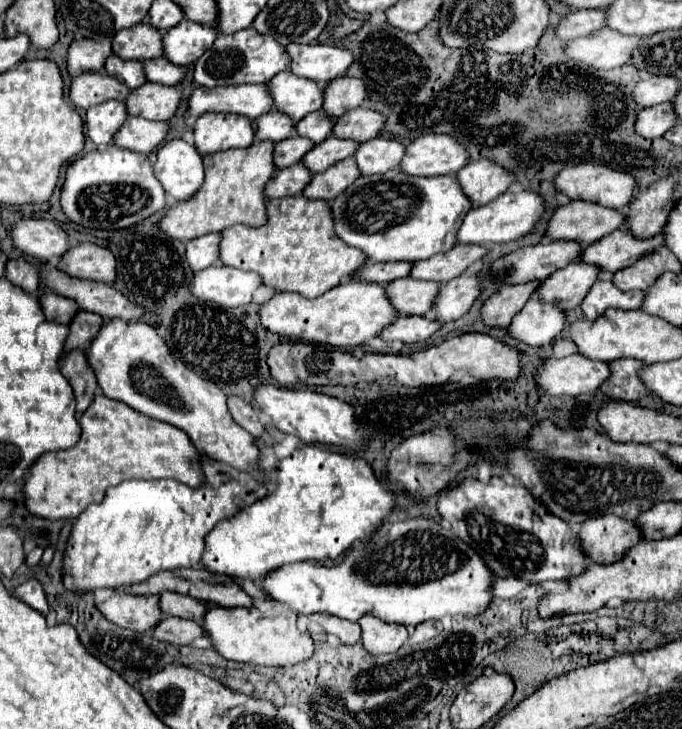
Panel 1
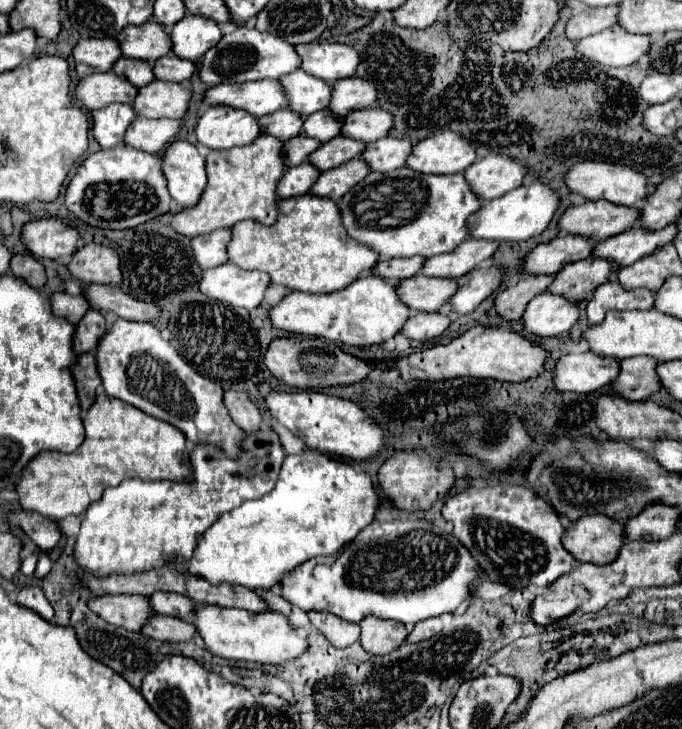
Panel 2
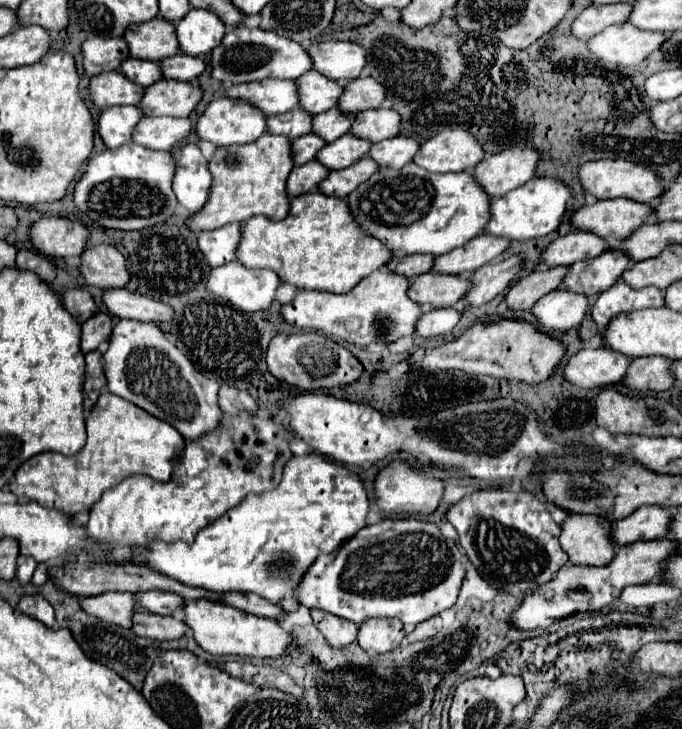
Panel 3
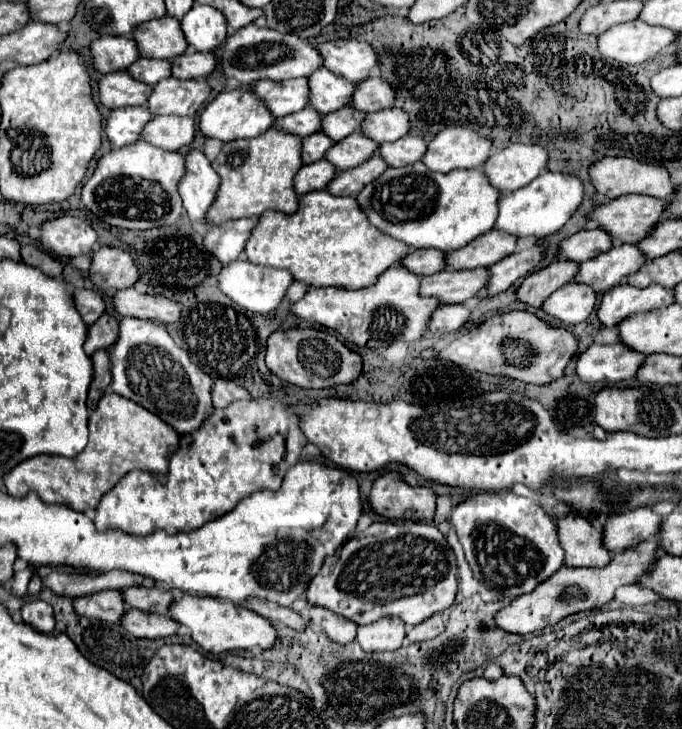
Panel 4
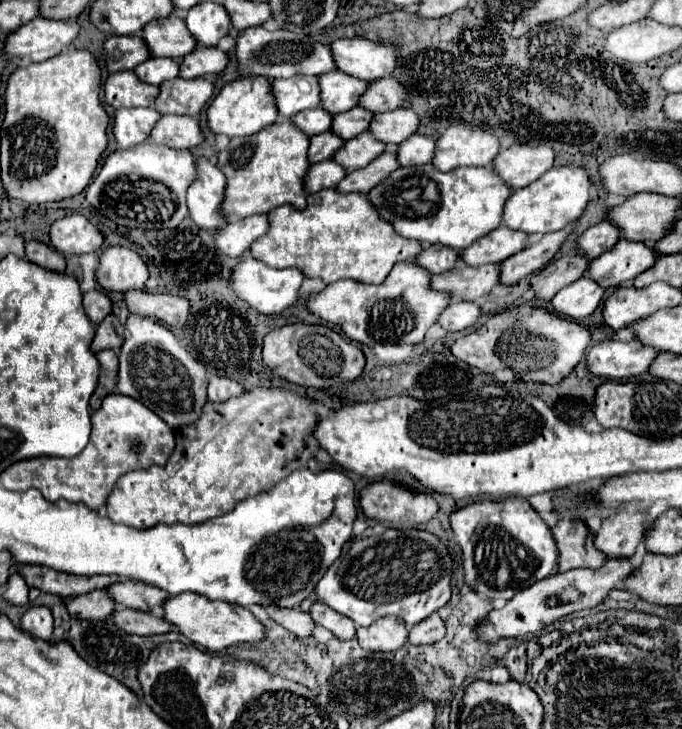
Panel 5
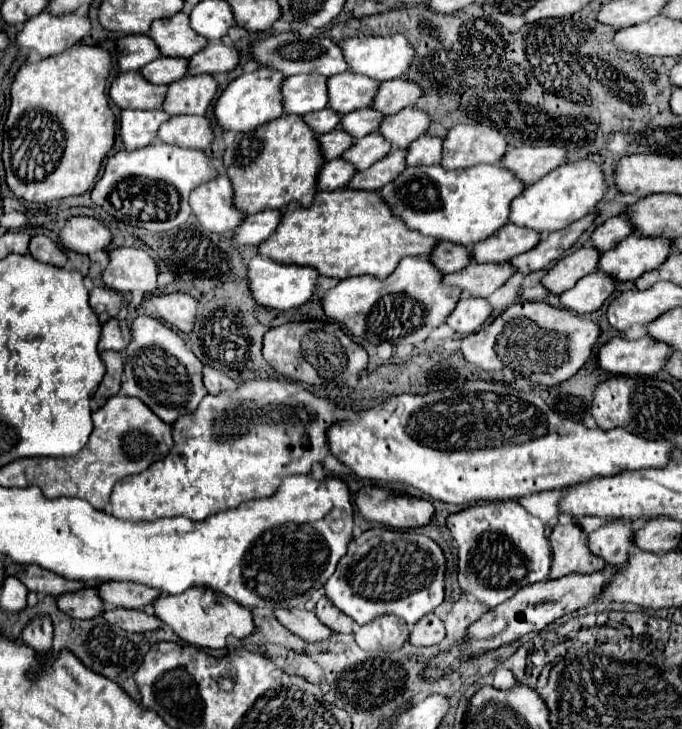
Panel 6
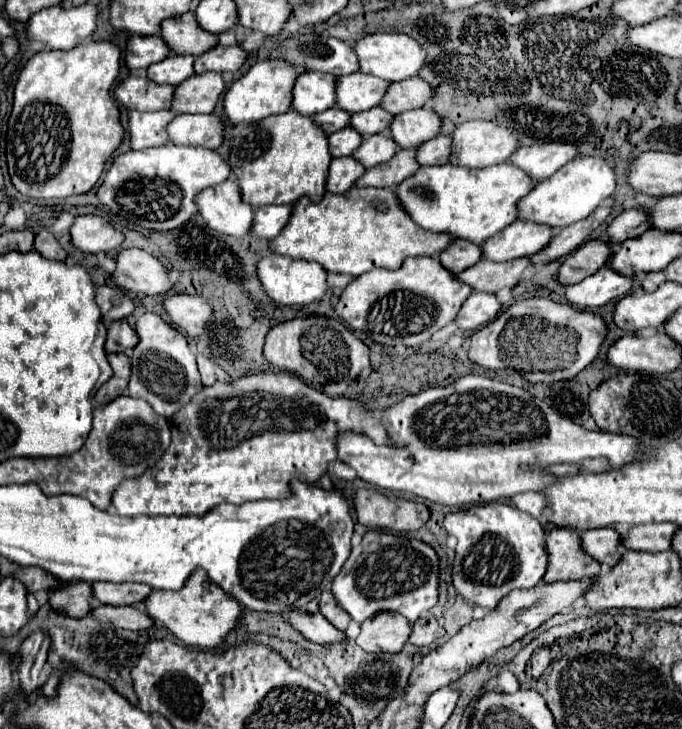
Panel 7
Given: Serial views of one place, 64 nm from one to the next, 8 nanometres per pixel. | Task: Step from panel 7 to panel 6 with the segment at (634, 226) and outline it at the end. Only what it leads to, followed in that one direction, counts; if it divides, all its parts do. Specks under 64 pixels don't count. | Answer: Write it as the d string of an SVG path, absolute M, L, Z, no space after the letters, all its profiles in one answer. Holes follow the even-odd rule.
M620 214L596 226L596 230L590 234L590 246L596 248L598 252L606 252L606 250L616 248L616 244L624 240L624 236L628 234L632 234L632 226L626 220L626 216Z

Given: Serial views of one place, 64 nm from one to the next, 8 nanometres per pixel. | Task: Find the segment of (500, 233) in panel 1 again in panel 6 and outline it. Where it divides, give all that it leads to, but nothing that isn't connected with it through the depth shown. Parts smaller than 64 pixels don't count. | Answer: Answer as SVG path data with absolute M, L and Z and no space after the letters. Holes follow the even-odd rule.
M580 160L574 164L562 164L536 184L526 186L520 196L516 196L510 204L510 222L522 228L530 228L536 232L556 232L566 228L568 224L584 218L594 210L596 202L606 192L606 182L602 180L602 172L598 164L590 160Z

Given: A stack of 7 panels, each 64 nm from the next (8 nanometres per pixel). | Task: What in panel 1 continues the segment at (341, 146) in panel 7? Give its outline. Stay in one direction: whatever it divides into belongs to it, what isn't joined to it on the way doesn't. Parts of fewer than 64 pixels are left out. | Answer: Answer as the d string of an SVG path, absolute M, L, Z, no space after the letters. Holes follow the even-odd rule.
M290 136L286 140L280 140L274 144L274 166L276 168L286 168L302 160L302 156L312 148L314 144L306 138L300 136Z

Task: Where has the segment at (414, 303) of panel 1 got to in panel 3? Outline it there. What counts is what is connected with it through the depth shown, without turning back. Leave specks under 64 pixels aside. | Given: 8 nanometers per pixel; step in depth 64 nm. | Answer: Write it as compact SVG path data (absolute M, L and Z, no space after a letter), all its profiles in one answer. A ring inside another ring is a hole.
M434 272L410 280L408 298L424 308L446 308L458 302L468 290L468 280L458 276L436 276Z

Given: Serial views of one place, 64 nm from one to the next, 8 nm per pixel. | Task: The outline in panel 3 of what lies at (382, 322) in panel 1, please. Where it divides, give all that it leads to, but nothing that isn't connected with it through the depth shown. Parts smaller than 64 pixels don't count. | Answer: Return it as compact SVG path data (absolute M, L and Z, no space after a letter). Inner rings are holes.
M380 268L366 276L360 284L356 284L356 288L346 294L302 290L290 304L282 306L280 314L288 324L296 328L316 330L326 336L348 340L350 344L368 346L374 340L380 344L390 344L396 338L414 334L414 320L422 314L420 306L406 296L406 288L408 278Z

